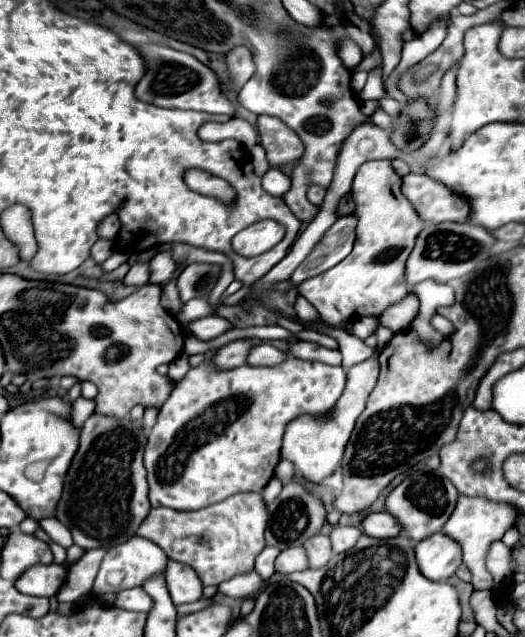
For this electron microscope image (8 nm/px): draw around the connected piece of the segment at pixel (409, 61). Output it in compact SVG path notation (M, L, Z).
M447 17L441 19L441 23L433 23L433 27L429 27L429 31L425 35L415 37L413 41L407 41L407 53L403 53L401 63L397 65L397 69L390 74L387 83L387 94L393 99L397 99L399 103L405 103L407 97L401 93L401 89L397 87L399 79L417 63L421 63L427 55L431 55L441 41L445 39L445 27L447 27Z

